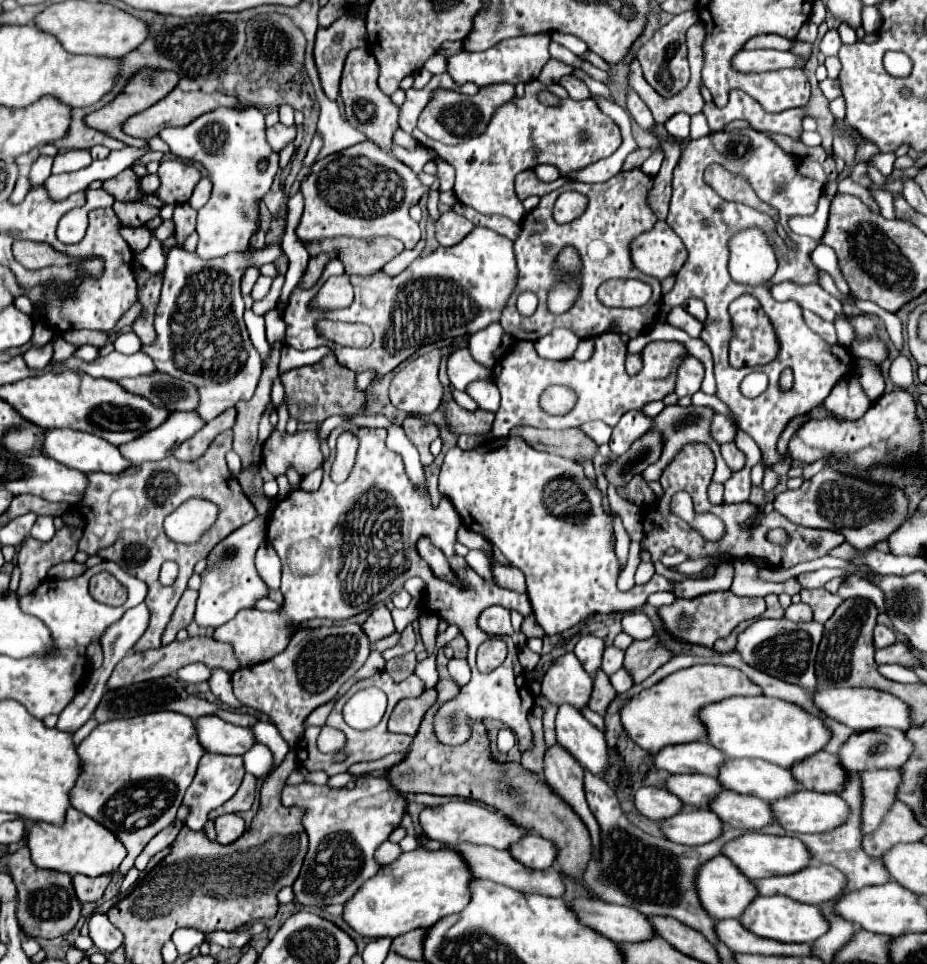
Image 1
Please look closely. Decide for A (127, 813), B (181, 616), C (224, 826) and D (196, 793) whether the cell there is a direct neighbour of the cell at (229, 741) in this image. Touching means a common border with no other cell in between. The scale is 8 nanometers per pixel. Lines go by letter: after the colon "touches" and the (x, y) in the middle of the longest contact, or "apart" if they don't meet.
A: touches (198, 737)
B: apart
C: apart
D: touches (224, 754)

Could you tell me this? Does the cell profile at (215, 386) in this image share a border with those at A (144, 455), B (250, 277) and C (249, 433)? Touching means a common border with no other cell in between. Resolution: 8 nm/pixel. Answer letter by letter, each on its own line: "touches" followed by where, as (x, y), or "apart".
A: touches (200, 415)
B: touches (242, 277)
C: touches (255, 388)

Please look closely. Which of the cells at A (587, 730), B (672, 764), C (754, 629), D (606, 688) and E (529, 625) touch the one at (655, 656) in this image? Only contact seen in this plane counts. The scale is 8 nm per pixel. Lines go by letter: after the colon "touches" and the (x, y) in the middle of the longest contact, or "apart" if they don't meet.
A: apart
B: apart
C: apart
D: apart
E: apart

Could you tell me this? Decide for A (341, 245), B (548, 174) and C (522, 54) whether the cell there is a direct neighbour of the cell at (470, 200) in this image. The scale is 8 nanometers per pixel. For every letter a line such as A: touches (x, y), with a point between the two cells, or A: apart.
A: apart
B: touches (548, 164)
C: touches (462, 83)

